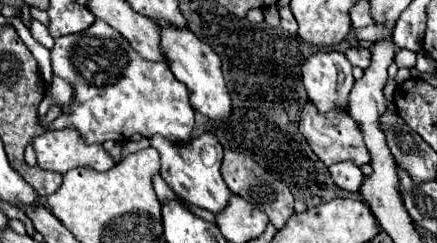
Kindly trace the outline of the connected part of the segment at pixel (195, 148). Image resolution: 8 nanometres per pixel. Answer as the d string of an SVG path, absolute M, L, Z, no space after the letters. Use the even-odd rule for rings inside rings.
M203 134L199 138L193 138L189 144L171 144L163 136L153 136L151 146L157 148L159 154L161 154L161 176L163 176L163 180L169 184L169 188L181 200L197 204L199 208L205 208L213 214L227 208L233 192L227 188L227 184L225 184L225 180L221 178L221 172L219 172L219 166L221 166L221 160L223 160L223 148L221 148L219 140L215 140L215 136ZM207 144L211 144L217 150L217 162L213 166L205 166L203 158L201 158L201 152Z

